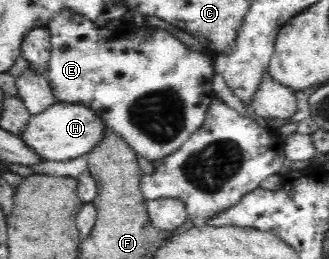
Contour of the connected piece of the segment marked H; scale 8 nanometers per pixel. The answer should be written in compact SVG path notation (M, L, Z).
M55 102L41 113L29 116L21 138L42 159L67 161L87 155L103 139L106 131L102 118L86 105Z

